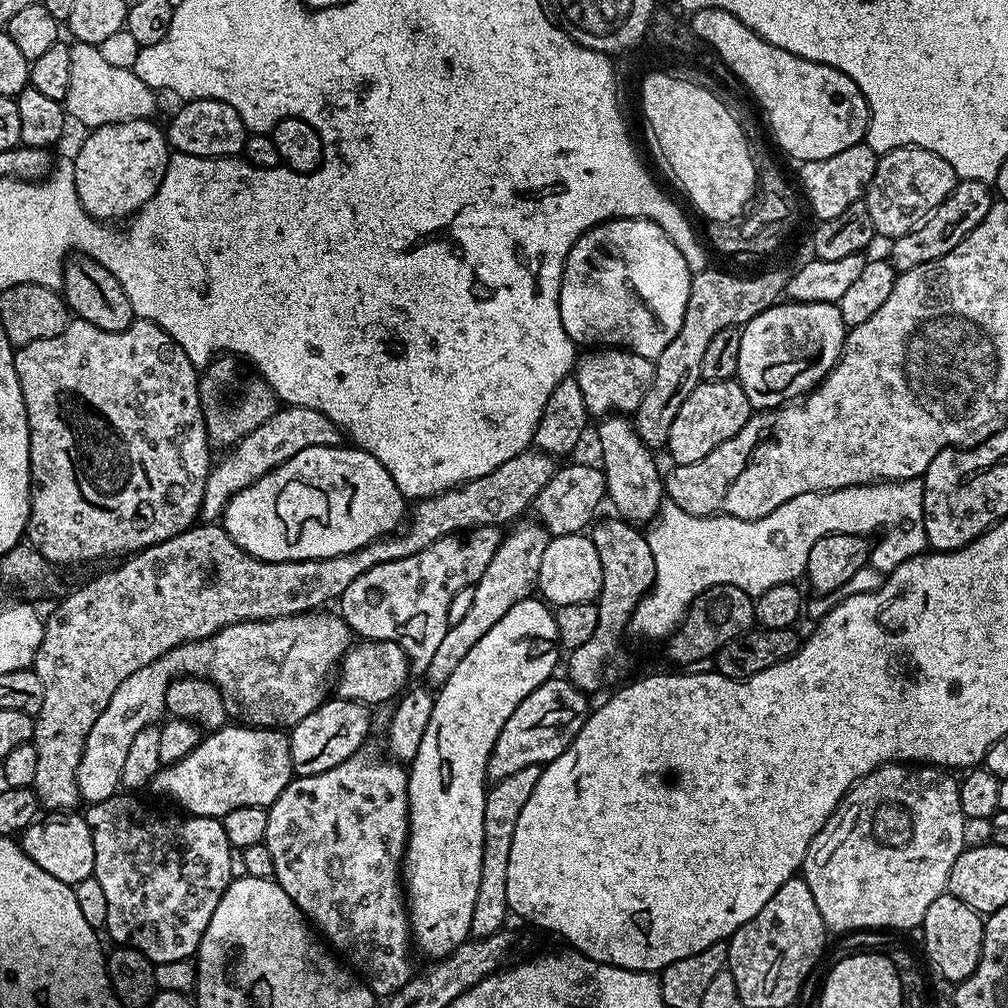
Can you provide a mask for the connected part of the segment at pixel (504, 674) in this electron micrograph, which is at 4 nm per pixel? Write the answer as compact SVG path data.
M529 598L510 606L478 642L474 642L474 647L468 651L466 658L454 666L454 674L446 678L444 684L439 685L432 701L430 710L430 722L426 722L426 734L422 734L422 743L418 746L418 754L410 762L407 769L408 774L408 846L404 849L404 862L402 865L402 883L406 889L406 903L408 906L408 923L410 925L410 936L420 947L420 952L424 956L429 956L428 960L435 962L443 960L445 956L454 951L458 946L462 946L464 941L472 936L472 919L474 918L474 898L478 898L478 882L482 878L482 846L484 845L484 798L486 795L486 777L488 774L488 755L494 750L494 742L506 726L506 718L514 714L518 702L526 698L526 694L533 692L539 684L545 684L553 675L556 668L556 659L562 656L561 649L558 647L558 626L553 609L549 607L543 599Z

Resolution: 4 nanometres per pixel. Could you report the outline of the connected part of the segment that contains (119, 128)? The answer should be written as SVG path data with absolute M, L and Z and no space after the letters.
M151 119L127 120L114 122L101 128L93 128L88 137L80 144L80 153L71 161L74 166L74 186L78 190L80 204L95 220L101 222L120 222L139 212L140 207L162 186L162 178L166 174L166 166L170 155L170 145L165 129L152 124Z

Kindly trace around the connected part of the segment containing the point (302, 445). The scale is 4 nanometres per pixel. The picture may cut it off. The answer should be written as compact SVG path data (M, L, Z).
M289 404L277 407L274 415L258 430L241 438L240 443L231 449L232 452L220 465L213 467L206 478L206 490L202 494L200 516L205 521L216 522L224 515L224 508L234 494L238 494L246 486L250 486L267 472L273 472L283 460L288 460L298 450L306 450L310 446L334 448L341 443L342 433L334 421L326 418L313 408Z

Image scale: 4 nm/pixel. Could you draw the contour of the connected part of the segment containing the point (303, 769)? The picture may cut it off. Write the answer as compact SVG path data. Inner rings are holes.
M339 698L325 699L302 722L298 722L290 730L290 754L292 766L297 773L313 776L333 768L346 758L354 755L359 748L365 747L368 731L372 724L368 721L369 705L359 704L357 700L342 700Z

